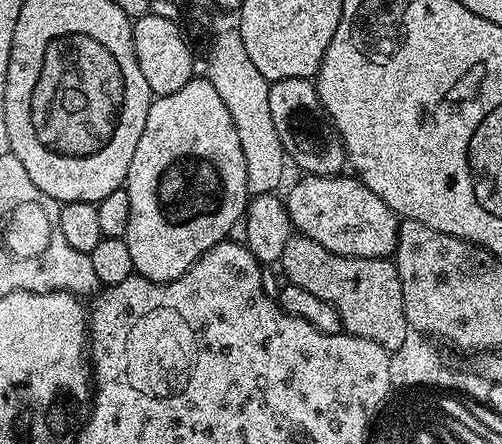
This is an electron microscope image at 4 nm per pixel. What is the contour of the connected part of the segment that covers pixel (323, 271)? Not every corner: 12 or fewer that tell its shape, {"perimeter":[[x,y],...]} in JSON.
{"perimeter":[[299,232],[278,263],[343,333],[393,352],[410,327],[395,261]]}

